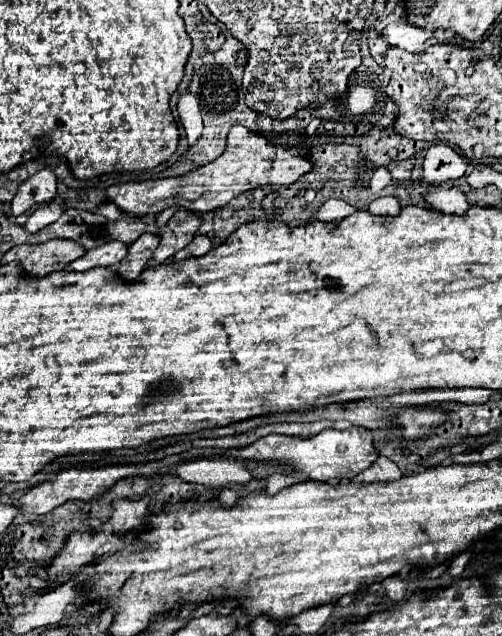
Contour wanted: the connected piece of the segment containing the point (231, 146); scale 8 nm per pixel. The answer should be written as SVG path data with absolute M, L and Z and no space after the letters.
M234 125L228 131L226 151L216 161L206 163L204 167L190 171L182 177L164 179L164 187L146 187L144 191L140 191L140 197L150 197L150 199L130 199L130 197L124 199L124 193L120 193L120 185L108 187L106 197L122 213L128 213L132 217L144 217L148 213L156 215L168 207L184 207L190 211L208 213L208 211L216 211L216 209L228 205L230 199L234 199L240 193L252 191L262 185L276 185L276 183L290 185L308 171L312 171L312 161L306 159L304 155L292 153L290 149L284 149L278 145L272 145L272 141L268 141L264 135L252 133L250 129L246 129L242 125Z

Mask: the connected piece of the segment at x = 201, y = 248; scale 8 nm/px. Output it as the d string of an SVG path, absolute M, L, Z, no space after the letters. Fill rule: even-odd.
M196 235L182 251L178 251L178 253L174 255L174 261L184 261L184 259L188 259L188 257L202 257L202 255L206 255L210 249L212 249L212 241L210 241L208 237L204 237L204 235Z

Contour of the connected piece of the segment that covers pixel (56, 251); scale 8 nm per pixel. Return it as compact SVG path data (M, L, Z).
M50 239L42 245L18 245L12 247L4 257L2 263L18 261L28 277L44 277L54 271L62 271L72 261L80 259L86 249L68 239Z

